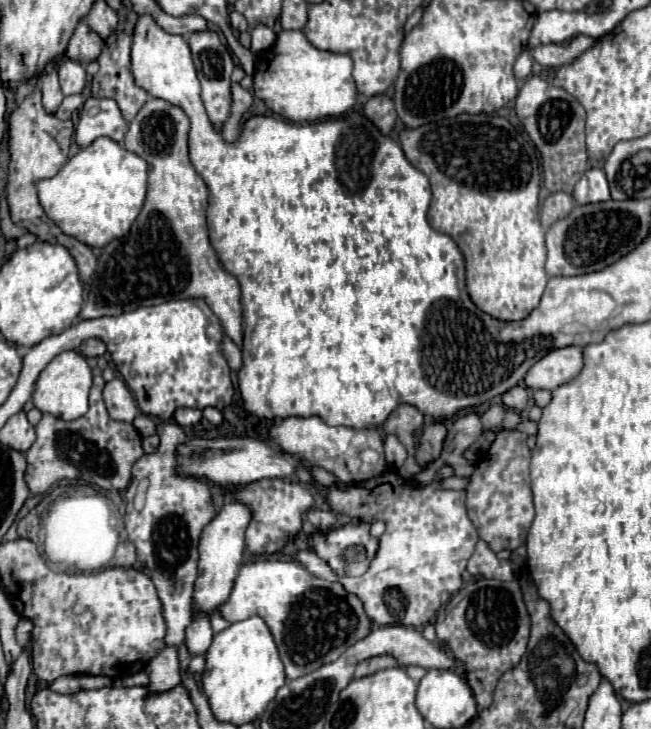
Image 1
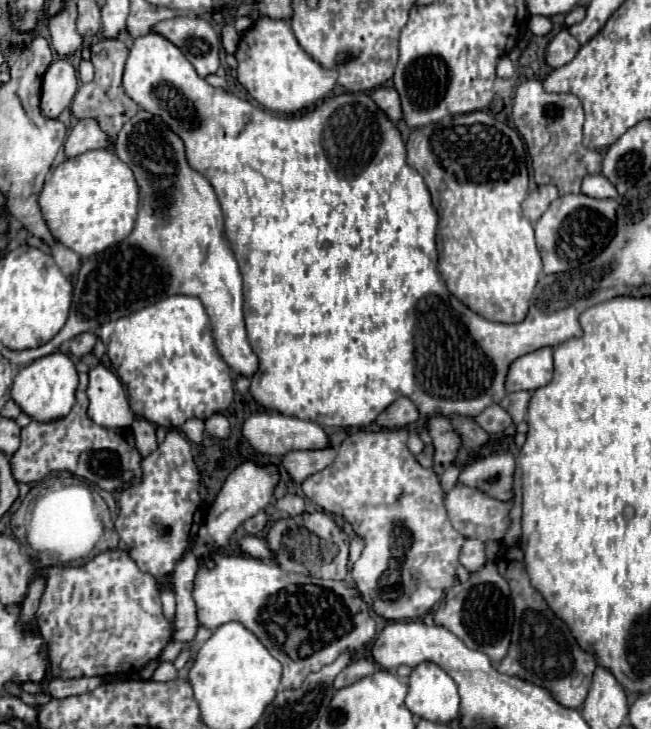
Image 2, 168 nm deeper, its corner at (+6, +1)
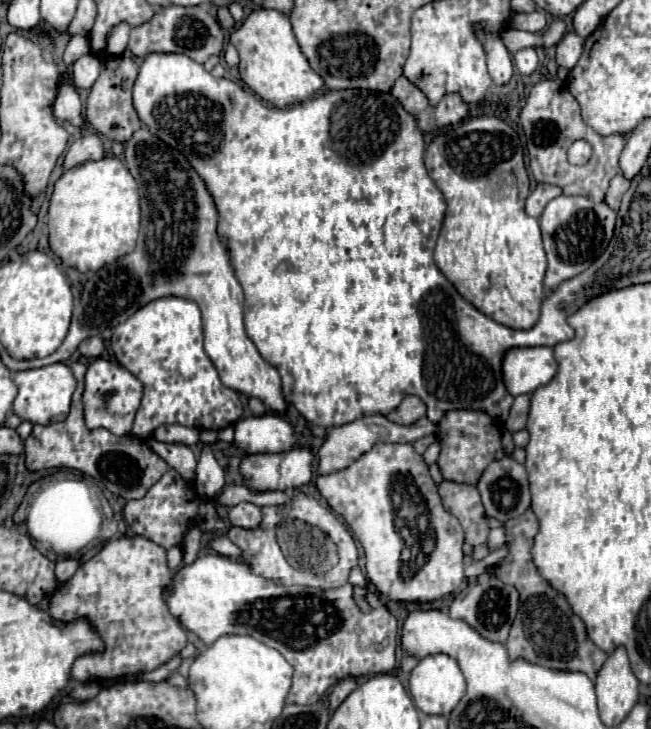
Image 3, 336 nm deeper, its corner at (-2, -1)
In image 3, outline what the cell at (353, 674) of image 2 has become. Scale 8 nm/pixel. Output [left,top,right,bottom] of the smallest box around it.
[329,678,359,712]

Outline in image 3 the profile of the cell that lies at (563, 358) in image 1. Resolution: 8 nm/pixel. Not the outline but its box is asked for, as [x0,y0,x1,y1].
[505,348,557,396]

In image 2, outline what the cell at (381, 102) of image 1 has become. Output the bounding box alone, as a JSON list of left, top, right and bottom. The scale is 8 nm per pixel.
[373,86,401,122]

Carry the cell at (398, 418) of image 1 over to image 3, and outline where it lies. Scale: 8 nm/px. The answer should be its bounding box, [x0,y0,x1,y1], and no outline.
[389,396,425,424]

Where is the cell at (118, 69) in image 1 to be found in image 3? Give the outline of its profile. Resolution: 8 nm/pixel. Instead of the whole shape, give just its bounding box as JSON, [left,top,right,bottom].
[85,54,141,142]

